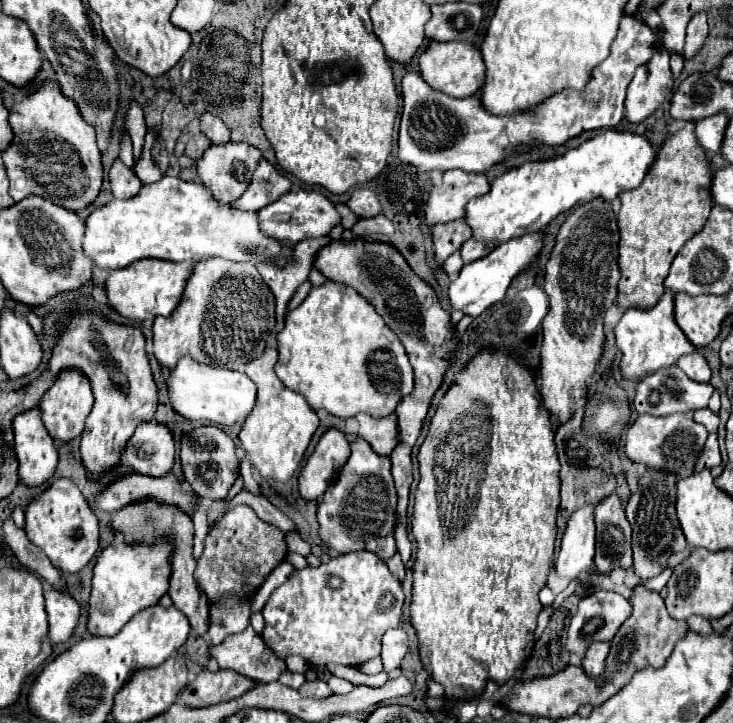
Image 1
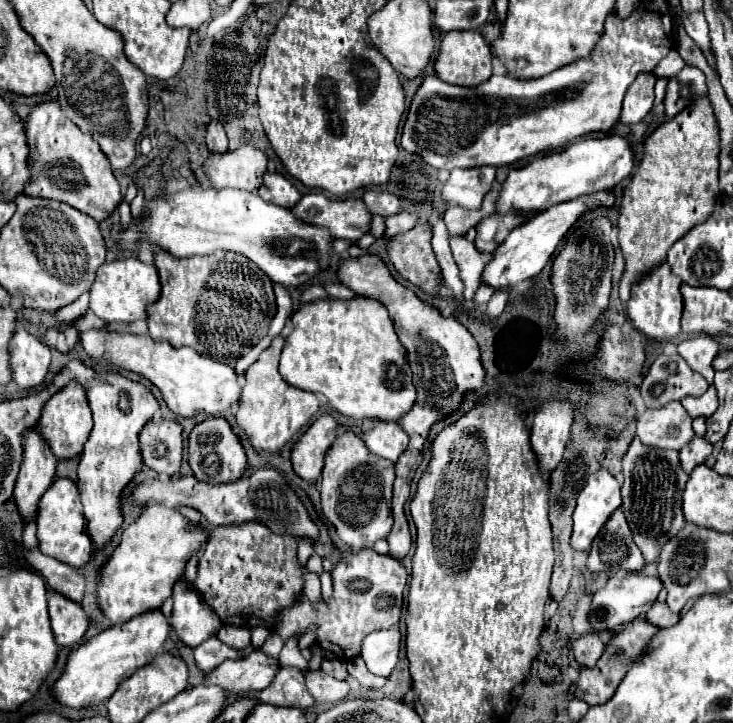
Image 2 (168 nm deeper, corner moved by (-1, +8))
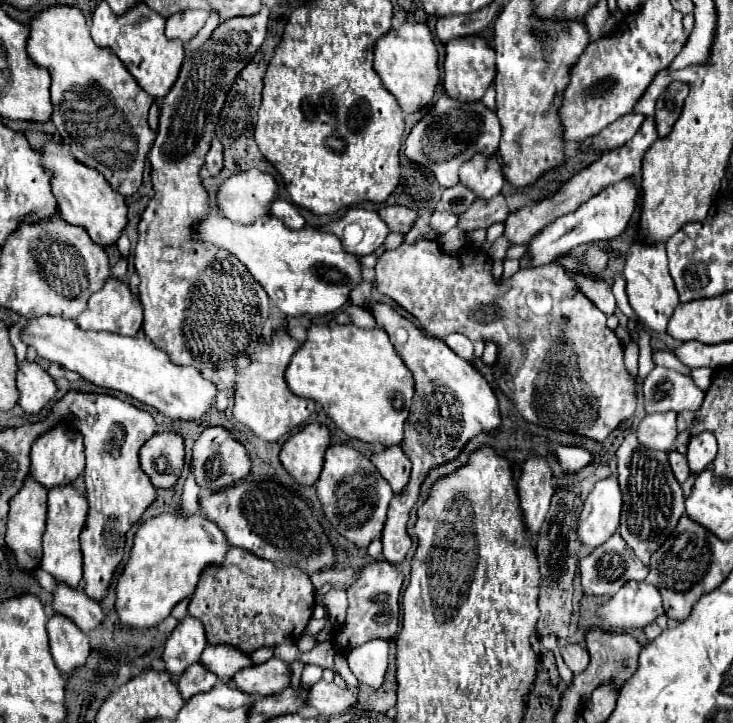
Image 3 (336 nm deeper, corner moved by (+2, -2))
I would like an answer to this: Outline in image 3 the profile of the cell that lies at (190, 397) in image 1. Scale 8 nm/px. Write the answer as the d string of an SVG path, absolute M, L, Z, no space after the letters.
M40 316L28 320L28 324L20 330L20 340L26 346L32 346L38 358L78 372L84 380L96 386L124 392L142 404L158 408L168 418L198 420L210 410L218 392L216 386L200 374L200 370L172 364L168 354L156 348L148 338L126 338L112 332L84 332L78 330L74 320Z

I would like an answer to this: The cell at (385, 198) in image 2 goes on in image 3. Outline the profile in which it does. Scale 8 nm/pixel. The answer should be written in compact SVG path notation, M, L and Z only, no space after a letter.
M386 206L380 208L378 212L382 214L382 218L386 218L386 226L390 226L392 232L400 232L400 234L406 234L418 216L416 210L406 206Z

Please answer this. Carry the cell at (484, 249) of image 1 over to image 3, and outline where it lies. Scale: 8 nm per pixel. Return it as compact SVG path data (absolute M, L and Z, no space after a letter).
M646 118L640 126L640 130L636 132L636 136L622 148L614 150L614 152L606 152L602 158L598 158L596 162L592 162L590 166L586 166L584 170L580 170L576 176L572 176L572 180L562 186L554 196L538 202L538 204L532 204L532 206L526 206L522 208L520 212L514 212L508 216L506 220L506 230L504 230L504 236L508 240L512 240L514 244L528 244L536 234L540 234L542 228L546 228L550 222L554 222L556 218L564 216L564 214L570 214L574 212L580 204L584 204L586 200L590 200L592 196L596 196L602 188L618 182L618 180L624 180L624 178L630 178L632 174L640 174L640 166L642 166L642 156L646 154L646 150L654 144L654 140L658 138L656 134L656 124L654 124L654 118Z

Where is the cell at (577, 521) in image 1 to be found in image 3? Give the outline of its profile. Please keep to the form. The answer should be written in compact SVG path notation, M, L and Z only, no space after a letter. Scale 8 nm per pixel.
M610 476L600 480L584 502L580 512L578 536L582 544L590 550L604 544L620 524L622 492L618 488L618 478Z

